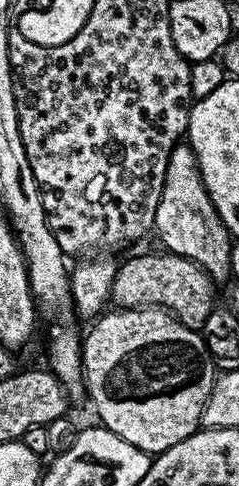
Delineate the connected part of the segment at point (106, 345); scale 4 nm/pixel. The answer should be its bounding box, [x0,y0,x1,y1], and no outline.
[82,308,217,454]

